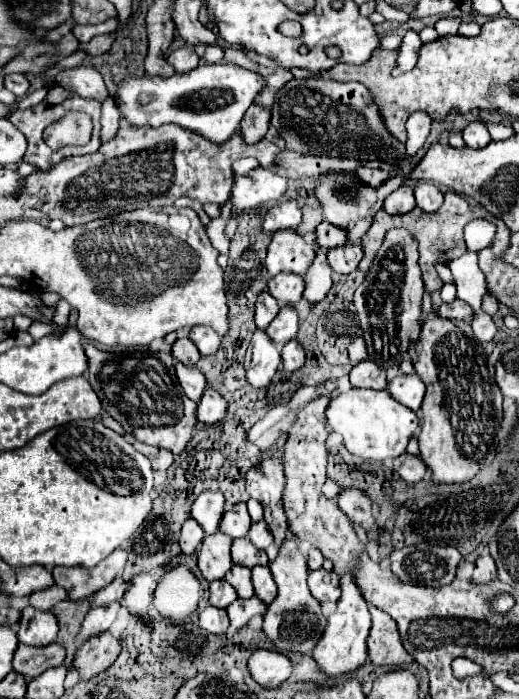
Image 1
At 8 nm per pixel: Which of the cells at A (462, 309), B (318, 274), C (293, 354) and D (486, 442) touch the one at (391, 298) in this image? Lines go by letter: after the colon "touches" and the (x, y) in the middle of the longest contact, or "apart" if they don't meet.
A: apart
B: apart
C: apart
D: touches (416, 338)

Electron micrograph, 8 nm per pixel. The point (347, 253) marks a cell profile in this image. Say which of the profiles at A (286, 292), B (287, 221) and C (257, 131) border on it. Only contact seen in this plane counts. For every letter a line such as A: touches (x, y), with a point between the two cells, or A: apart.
A: apart
B: apart
C: apart

